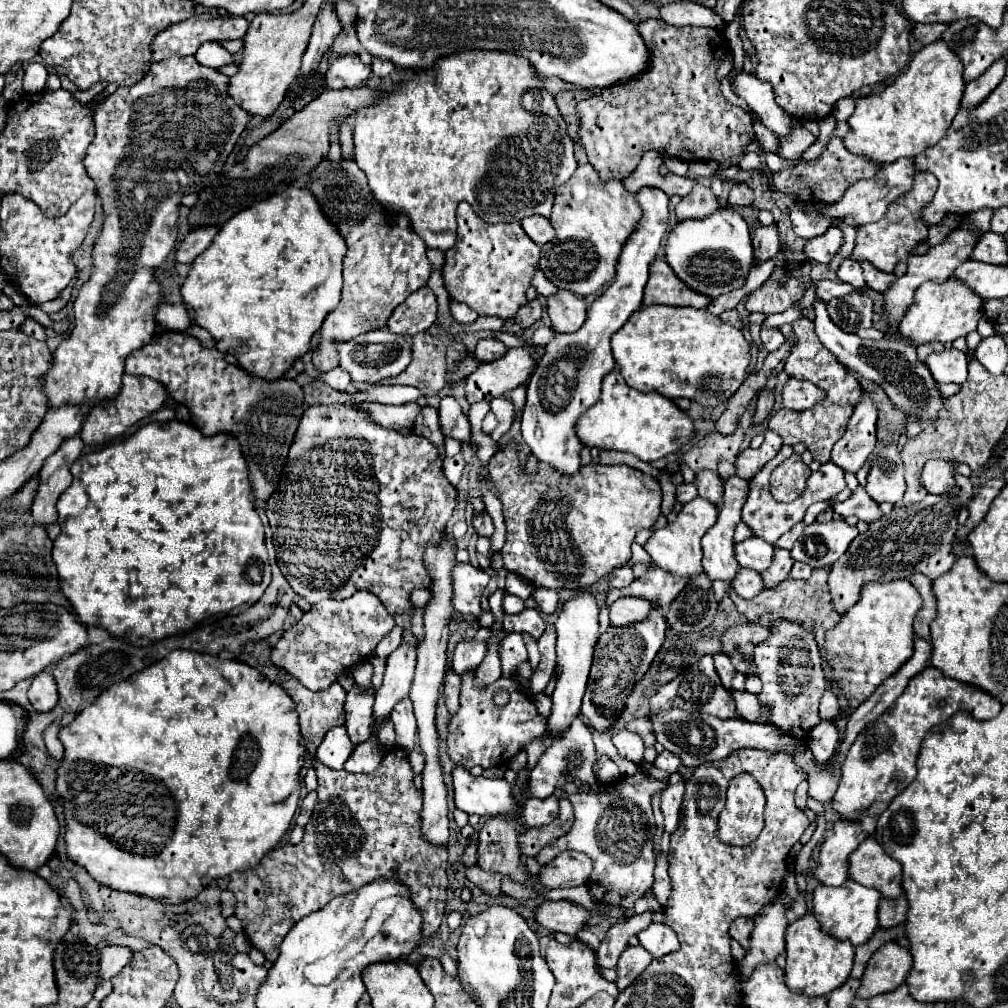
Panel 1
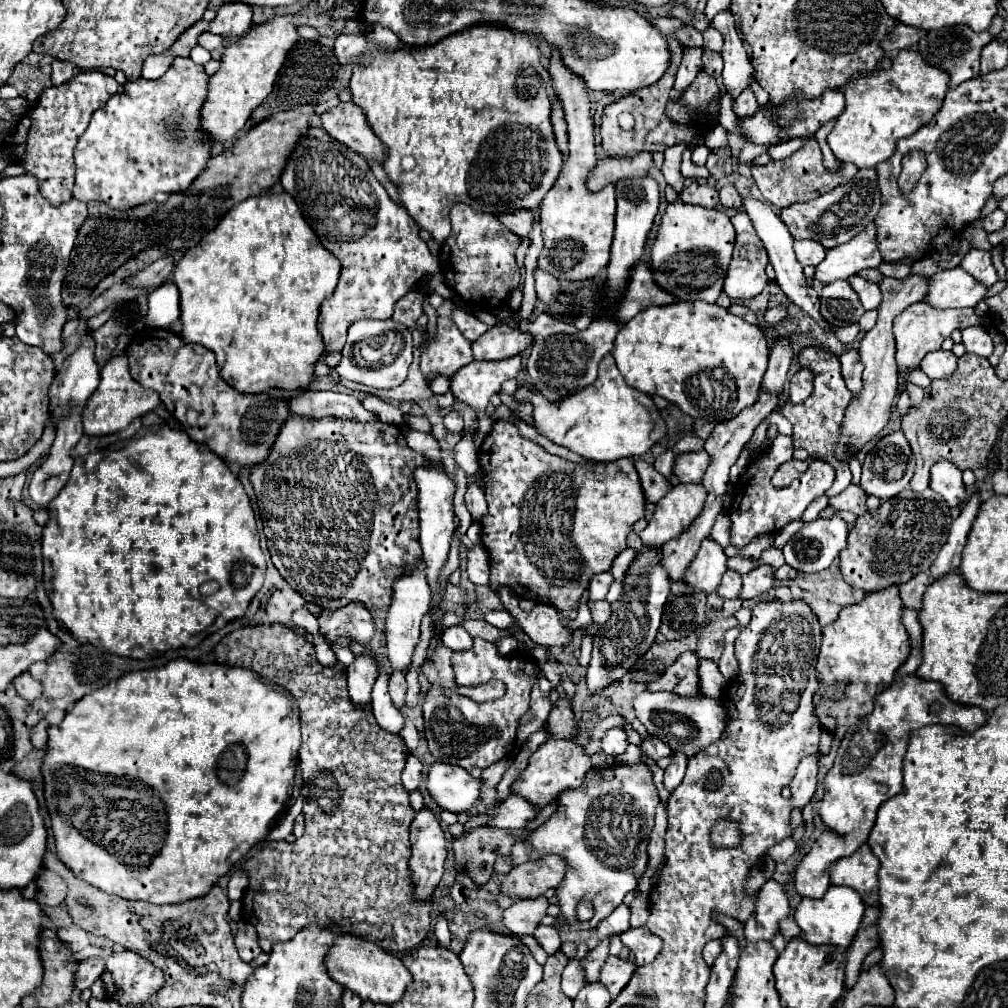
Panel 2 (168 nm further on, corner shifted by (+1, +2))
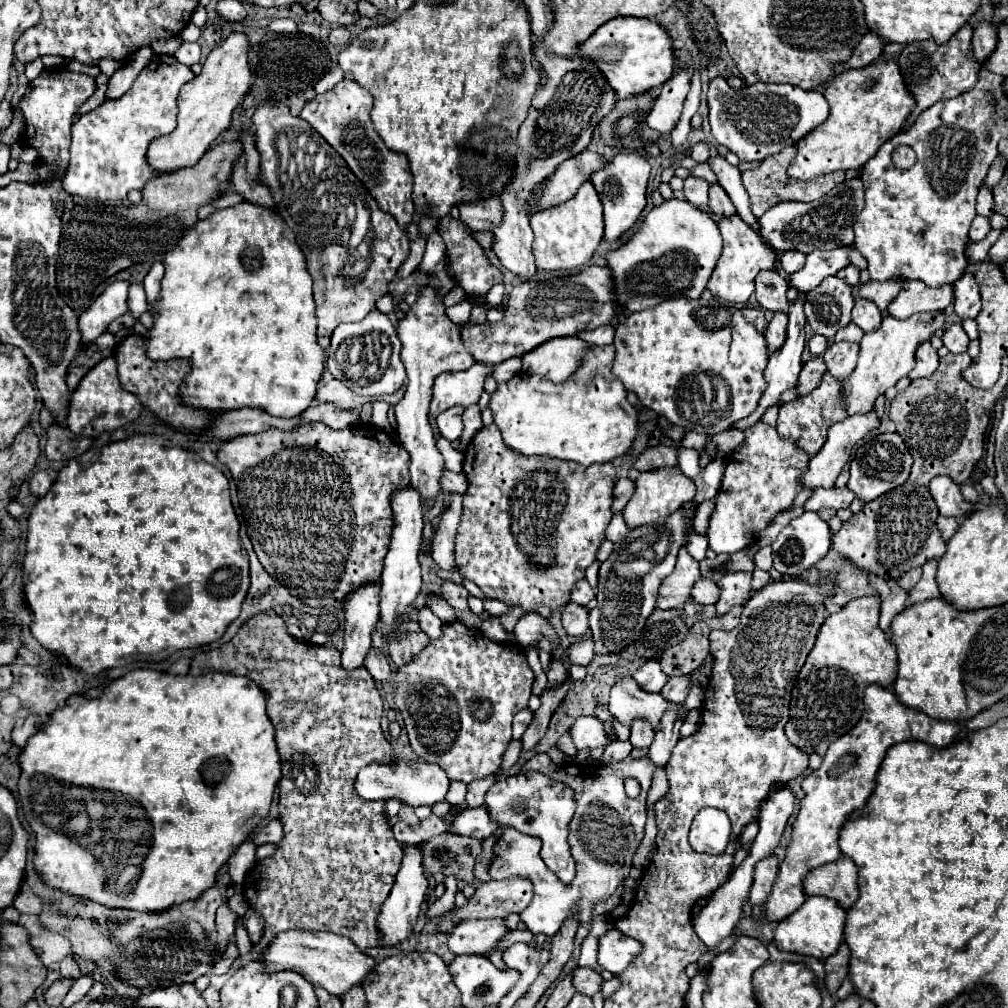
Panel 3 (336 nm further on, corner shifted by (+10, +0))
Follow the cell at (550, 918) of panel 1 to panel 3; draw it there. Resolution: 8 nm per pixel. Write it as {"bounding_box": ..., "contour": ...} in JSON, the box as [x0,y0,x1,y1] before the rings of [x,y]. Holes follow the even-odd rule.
{"bounding_box":[449,918,509,956],"contour":[[[505,918],[491,920],[463,920],[455,926],[449,936],[449,950],[453,954],[481,954],[487,956],[489,950],[509,934]]]}

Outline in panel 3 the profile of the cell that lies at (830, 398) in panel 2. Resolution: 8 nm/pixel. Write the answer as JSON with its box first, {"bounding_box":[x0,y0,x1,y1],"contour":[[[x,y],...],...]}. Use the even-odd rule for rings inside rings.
{"bounding_box":[777,372,847,456],"contour":[[[825,372],[821,384],[823,386],[815,388],[811,394],[795,398],[793,402],[785,403],[779,408],[779,420],[777,420],[779,436],[791,440],[793,444],[797,444],[797,448],[805,450],[809,456],[813,456],[821,450],[825,436],[827,436],[827,428],[833,422],[847,418],[845,404],[841,404],[841,382],[837,378],[833,378],[829,372]]]}

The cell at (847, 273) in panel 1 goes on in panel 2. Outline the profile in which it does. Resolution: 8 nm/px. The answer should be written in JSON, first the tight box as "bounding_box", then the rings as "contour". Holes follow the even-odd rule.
{"bounding_box":[848,276,882,310],"contour":[[[852,276],[852,278],[848,278],[848,282],[856,290],[856,294],[860,296],[864,310],[878,310],[880,302],[882,302],[882,294],[880,294],[880,288],[876,282],[862,280],[860,276]]]}

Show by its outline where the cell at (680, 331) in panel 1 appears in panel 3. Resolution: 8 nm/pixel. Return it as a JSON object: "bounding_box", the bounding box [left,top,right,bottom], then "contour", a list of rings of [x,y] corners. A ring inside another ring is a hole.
{"bounding_box":[613,298,767,434],"contour":[[[675,298],[655,308],[633,312],[615,326],[615,364],[613,374],[623,386],[635,392],[643,406],[663,414],[685,430],[719,434],[733,422],[749,416],[765,390],[763,370],[767,364],[765,338],[747,322],[737,306],[711,306],[701,300]]]}

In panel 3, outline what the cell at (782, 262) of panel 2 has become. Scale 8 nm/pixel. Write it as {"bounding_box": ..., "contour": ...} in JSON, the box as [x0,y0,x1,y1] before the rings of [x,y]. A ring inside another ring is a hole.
{"bounding_box":[709,156,761,236],"contour":[[[715,156],[709,158],[709,164],[713,168],[713,172],[719,178],[719,184],[723,186],[723,190],[727,192],[727,196],[731,198],[731,202],[737,208],[737,214],[741,216],[741,220],[745,224],[749,224],[749,228],[753,228],[753,232],[757,232],[761,236],[761,230],[757,228],[757,218],[753,216],[751,208],[749,208],[749,194],[745,192],[745,186],[741,184],[741,172],[737,166],[731,166],[725,158]]]}

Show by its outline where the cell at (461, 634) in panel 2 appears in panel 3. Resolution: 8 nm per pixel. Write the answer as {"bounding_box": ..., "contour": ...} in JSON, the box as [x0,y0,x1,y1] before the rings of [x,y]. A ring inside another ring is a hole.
{"bounding_box":[419,608,445,638],"contour":[[[429,608],[419,610],[419,624],[421,624],[421,630],[423,630],[429,638],[437,638],[437,636],[441,636],[443,626],[445,626],[445,622],[439,620]]]}

